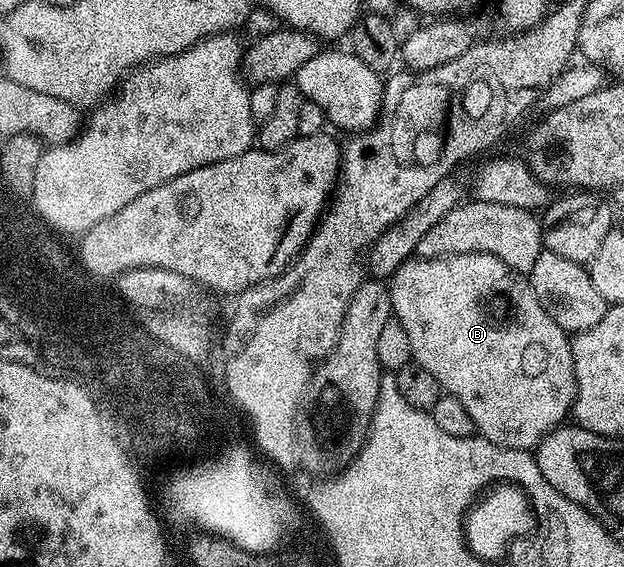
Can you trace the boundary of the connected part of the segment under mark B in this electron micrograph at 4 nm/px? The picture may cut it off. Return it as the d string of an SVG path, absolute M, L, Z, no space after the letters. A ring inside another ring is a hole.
M459 253L453 257L422 257L409 259L398 267L398 271L390 278L392 291L392 316L402 327L406 327L406 336L410 338L412 348L412 361L417 365L426 367L434 379L438 379L441 390L447 396L458 399L462 407L474 423L476 433L490 443L507 449L535 450L536 444L542 438L569 420L572 404L576 398L576 380L574 379L574 359L572 358L572 342L569 334L565 333L546 311L542 311L542 303L538 303L538 295L528 286L527 276L518 274L510 269L502 259L485 253Z

